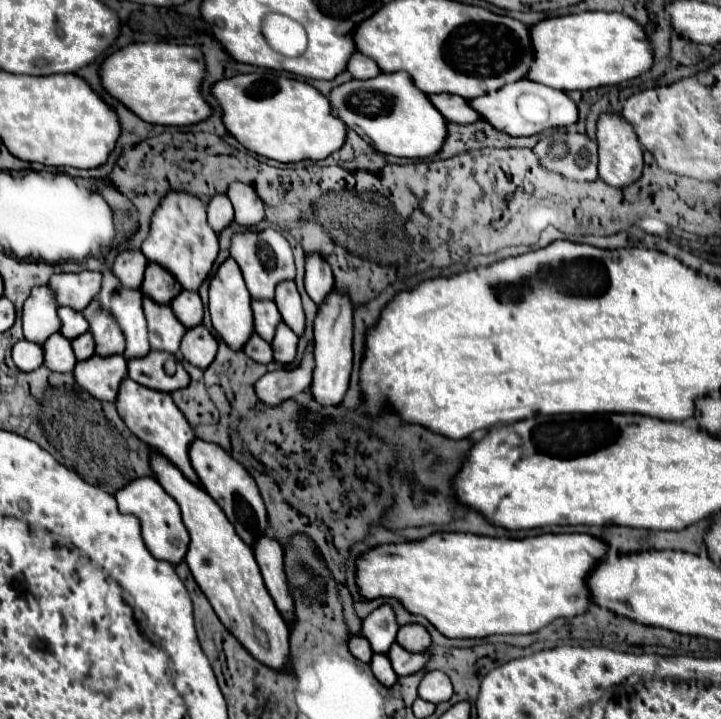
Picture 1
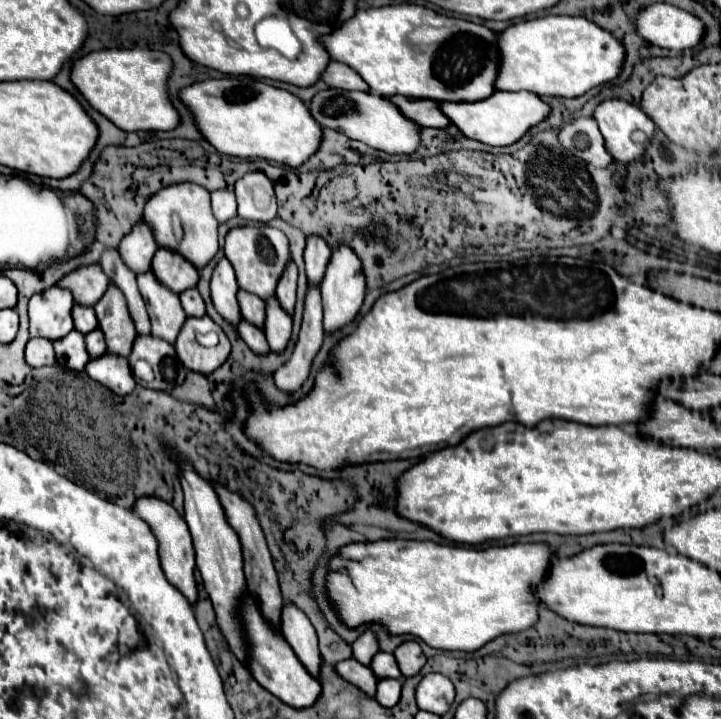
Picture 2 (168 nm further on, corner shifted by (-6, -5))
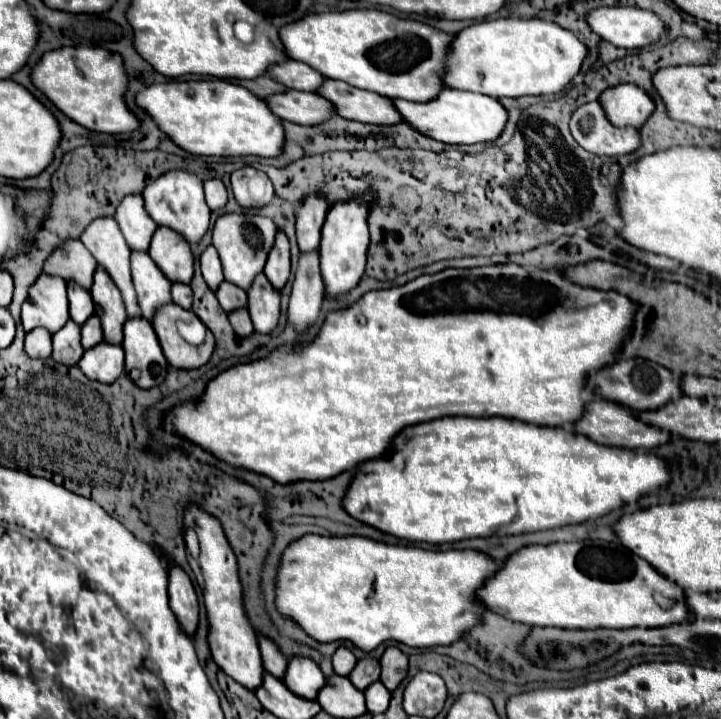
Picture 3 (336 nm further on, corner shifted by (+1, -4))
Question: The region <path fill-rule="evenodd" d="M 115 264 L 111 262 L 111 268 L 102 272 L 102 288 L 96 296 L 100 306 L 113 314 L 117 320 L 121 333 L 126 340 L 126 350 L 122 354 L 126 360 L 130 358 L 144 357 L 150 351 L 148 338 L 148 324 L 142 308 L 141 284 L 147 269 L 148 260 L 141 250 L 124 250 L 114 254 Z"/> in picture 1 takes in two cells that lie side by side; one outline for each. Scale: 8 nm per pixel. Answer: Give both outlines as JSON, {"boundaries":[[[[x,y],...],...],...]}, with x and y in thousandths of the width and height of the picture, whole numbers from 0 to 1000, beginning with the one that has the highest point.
{"boundaries":[[[[172,348],[158,353],[160,367],[154,364],[157,382],[164,385],[166,395],[175,402],[196,402],[196,395],[204,374],[205,362],[196,348]]],[[[153,373],[141,378],[141,401],[133,417],[141,428],[157,437],[173,467],[172,498],[200,497],[208,488],[208,476],[196,402],[175,402]]]]}

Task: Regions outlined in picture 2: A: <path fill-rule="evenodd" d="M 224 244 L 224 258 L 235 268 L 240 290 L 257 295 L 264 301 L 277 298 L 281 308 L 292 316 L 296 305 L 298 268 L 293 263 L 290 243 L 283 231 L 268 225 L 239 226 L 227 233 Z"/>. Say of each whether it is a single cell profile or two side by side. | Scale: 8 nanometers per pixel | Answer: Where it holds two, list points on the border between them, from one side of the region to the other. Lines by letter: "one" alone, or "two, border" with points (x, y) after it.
A: two, border (291, 259), (278, 280), (274, 293), (276, 297)

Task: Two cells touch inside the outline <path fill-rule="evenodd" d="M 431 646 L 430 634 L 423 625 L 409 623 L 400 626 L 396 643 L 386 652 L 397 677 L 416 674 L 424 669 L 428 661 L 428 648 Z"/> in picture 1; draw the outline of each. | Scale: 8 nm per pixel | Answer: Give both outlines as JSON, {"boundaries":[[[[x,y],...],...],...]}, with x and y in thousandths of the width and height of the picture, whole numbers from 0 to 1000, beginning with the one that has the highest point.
{"boundaries":[[[[564,868],[555,871],[549,885],[549,896],[571,908],[591,908],[599,898],[599,892],[594,876],[583,868]]],[[[546,894],[541,898],[540,905],[535,907],[540,915],[541,926],[551,937],[551,942],[567,940],[577,937],[578,933],[588,930],[594,919],[594,908],[571,908],[562,904],[553,896]]]]}

